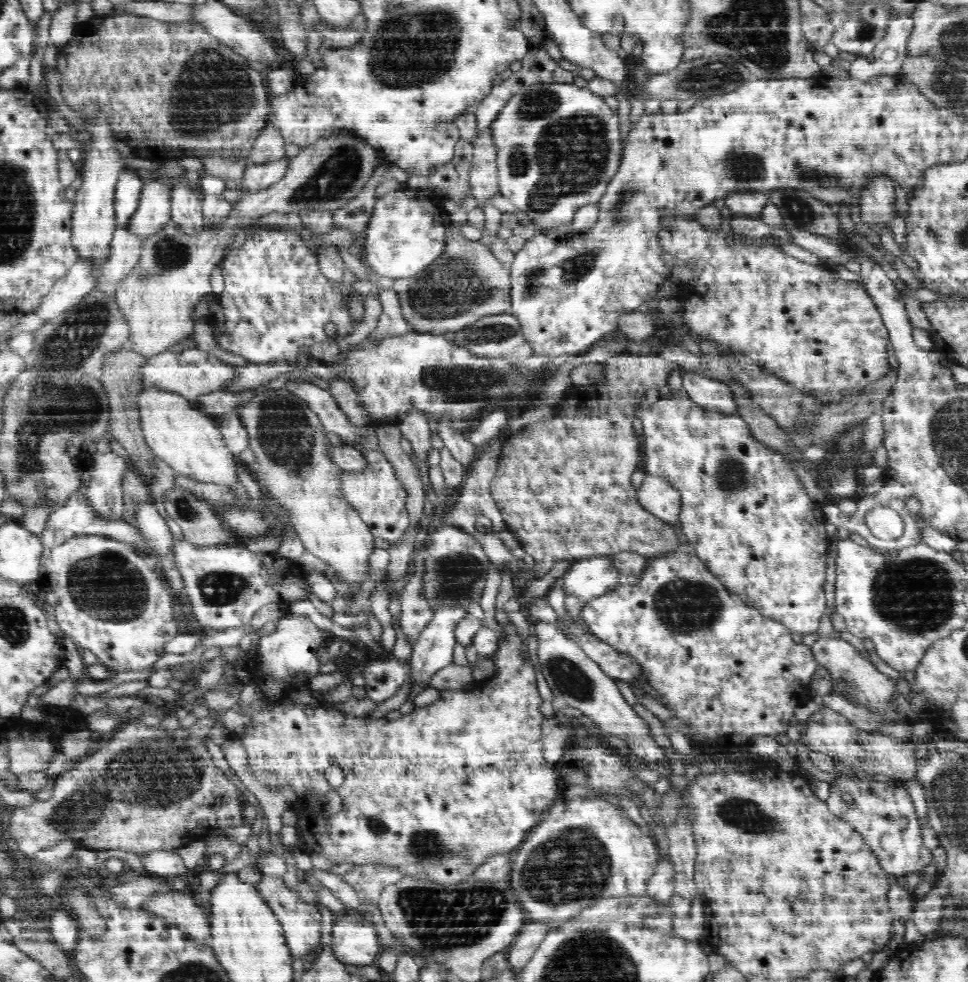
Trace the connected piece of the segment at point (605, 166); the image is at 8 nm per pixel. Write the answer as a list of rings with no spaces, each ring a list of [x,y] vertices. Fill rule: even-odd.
[[[562,82],[522,86],[520,92],[508,100],[491,126],[499,193],[510,200],[518,211],[526,212],[530,225],[538,230],[568,226],[578,208],[600,202],[608,182],[619,169],[623,150],[618,115],[602,96],[596,96],[586,88]]]

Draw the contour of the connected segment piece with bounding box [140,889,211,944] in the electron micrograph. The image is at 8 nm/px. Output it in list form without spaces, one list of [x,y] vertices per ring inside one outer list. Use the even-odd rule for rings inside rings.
[[[176,889],[165,893],[161,891],[153,895],[140,909],[164,917],[168,924],[176,925],[199,943],[206,944],[207,938],[210,937],[210,916],[204,908],[196,904],[190,892],[180,892]]]

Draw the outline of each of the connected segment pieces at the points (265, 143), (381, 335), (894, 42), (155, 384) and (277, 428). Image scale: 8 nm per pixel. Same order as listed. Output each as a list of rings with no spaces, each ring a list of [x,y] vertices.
[[[273,125],[266,128],[255,138],[251,152],[247,157],[249,164],[264,164],[285,156],[284,137]]]
[[[379,289],[378,298],[383,306],[383,313],[379,316],[378,326],[372,334],[367,336],[369,342],[380,344],[386,338],[394,336],[404,336],[408,333],[409,322],[401,312],[400,301],[394,289]]]
[[[898,13],[890,16],[886,24],[886,36],[876,46],[868,59],[856,58],[850,65],[850,75],[855,80],[868,80],[880,75],[902,74],[906,62],[910,34],[914,28],[912,15]]]
[[[195,348],[182,352],[156,354],[150,357],[145,365],[142,365],[141,375],[143,386],[156,388],[156,390],[168,390],[194,402],[199,396],[221,390],[222,384],[233,378],[233,369],[230,364],[220,361],[212,354]]]
[[[266,385],[256,388],[256,394],[245,400],[236,408],[239,419],[249,434],[249,448],[254,452],[255,463],[248,468],[255,474],[258,485],[264,486],[265,492],[275,498],[289,514],[290,524],[298,533],[299,540],[312,555],[322,559],[329,567],[352,588],[360,587],[362,582],[369,578],[369,557],[373,548],[378,544],[371,534],[370,528],[364,523],[351,503],[342,497],[342,474],[344,471],[332,461],[330,450],[332,444],[326,437],[320,417],[308,406],[308,403],[286,389],[266,389]]]

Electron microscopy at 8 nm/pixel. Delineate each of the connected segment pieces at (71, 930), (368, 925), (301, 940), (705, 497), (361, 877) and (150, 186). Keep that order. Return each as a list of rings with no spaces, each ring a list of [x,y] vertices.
[[[54,908],[54,912],[51,913],[50,926],[44,929],[44,935],[54,936],[52,941],[65,952],[72,951],[79,940],[79,922],[76,922],[76,918],[70,912],[62,908],[58,910]]]
[[[359,915],[336,917],[331,934],[330,949],[342,964],[370,966],[376,963],[382,946],[372,920],[366,922]]]
[[[262,875],[255,887],[265,904],[270,907],[273,915],[281,924],[286,944],[293,958],[302,957],[311,951],[319,949],[321,945],[320,925],[322,924],[320,918],[322,916],[316,904],[303,901],[299,892],[288,888],[282,877]]]
[[[675,390],[670,396],[660,397],[655,403],[648,404],[648,400],[638,403],[635,409],[635,416],[644,422],[643,434],[645,436],[644,448],[645,456],[642,458],[641,466],[648,475],[666,477],[672,487],[680,491],[682,508],[679,514],[679,526],[682,533],[686,535],[688,543],[696,549],[696,557],[702,560],[708,570],[723,582],[723,586],[738,598],[742,597],[750,603],[747,606],[758,608],[768,618],[784,623],[792,634],[800,634],[802,637],[812,632],[817,632],[818,624],[822,614],[826,610],[826,594],[824,585],[826,584],[826,561],[827,548],[829,548],[829,536],[825,533],[824,518],[822,511],[816,509],[816,502],[806,493],[804,485],[798,479],[798,473],[794,467],[784,459],[784,455],[760,443],[750,431],[748,424],[738,415],[738,413],[724,414],[715,410],[704,409],[698,406],[685,392]]]
[[[368,863],[352,867],[342,878],[354,888],[361,906],[367,910],[367,907],[362,904],[364,901],[376,905],[383,888],[398,884],[404,876],[398,867]]]
[[[146,179],[138,210],[130,216],[126,229],[144,240],[148,235],[160,232],[171,221],[172,184]]]

